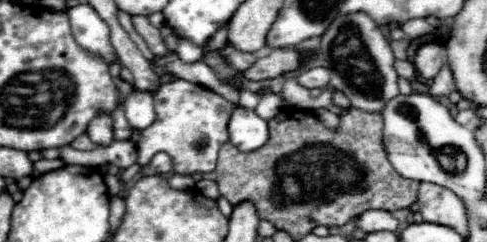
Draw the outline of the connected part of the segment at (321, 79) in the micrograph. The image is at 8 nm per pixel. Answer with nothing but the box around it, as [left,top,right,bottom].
[297,67,329,89]

